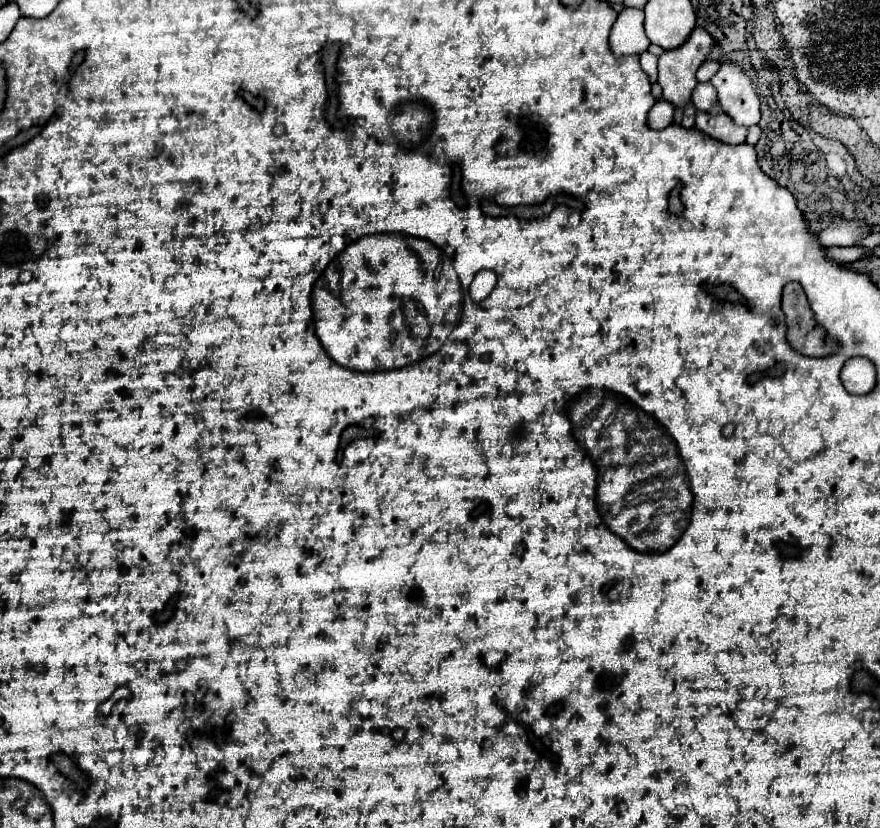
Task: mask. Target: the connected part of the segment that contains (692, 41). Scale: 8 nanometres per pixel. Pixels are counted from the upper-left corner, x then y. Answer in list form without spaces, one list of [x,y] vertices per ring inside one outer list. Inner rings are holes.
[[[697,27],[681,47],[663,51],[659,59],[659,85],[669,103],[679,109],[685,109],[685,105],[691,103],[691,93],[697,85],[695,73],[711,53],[713,45],[713,37]]]

